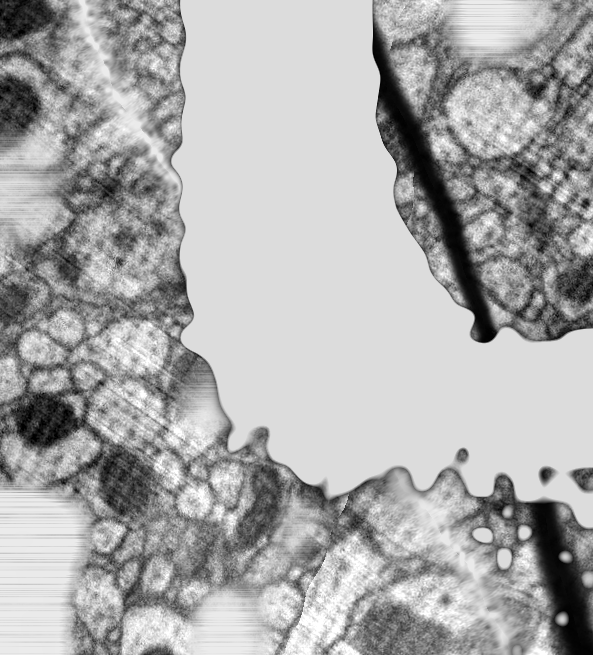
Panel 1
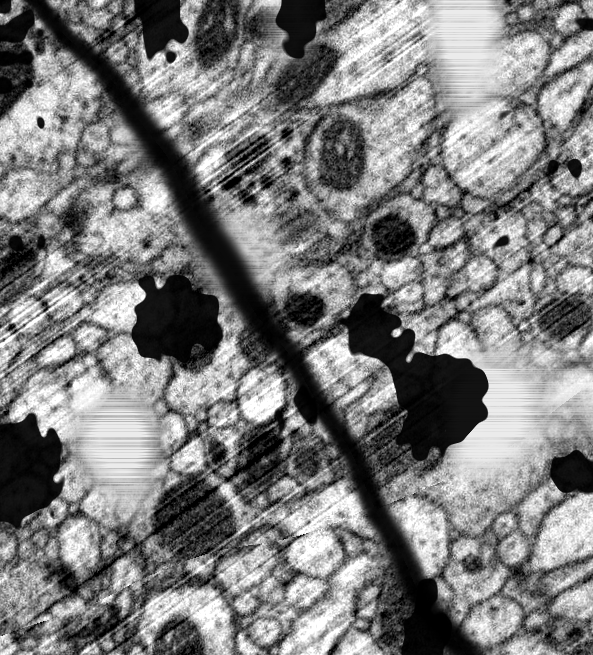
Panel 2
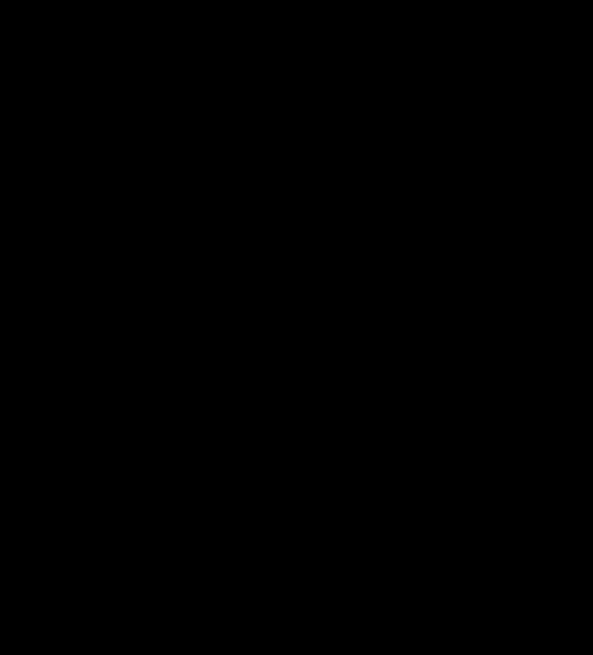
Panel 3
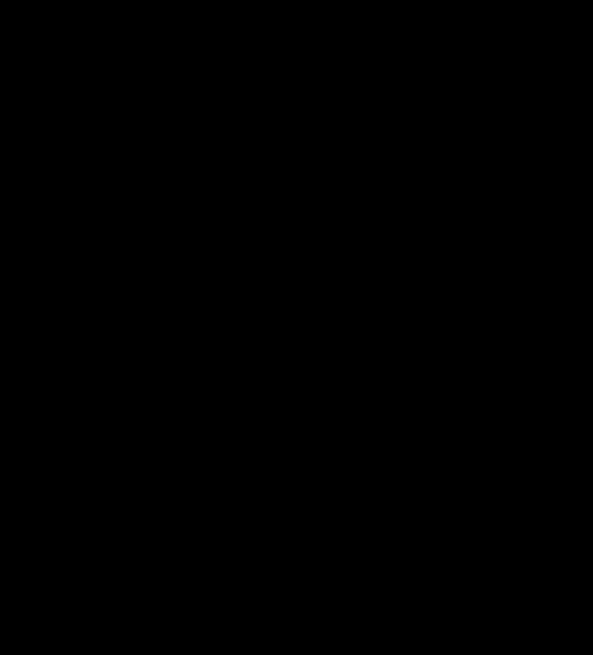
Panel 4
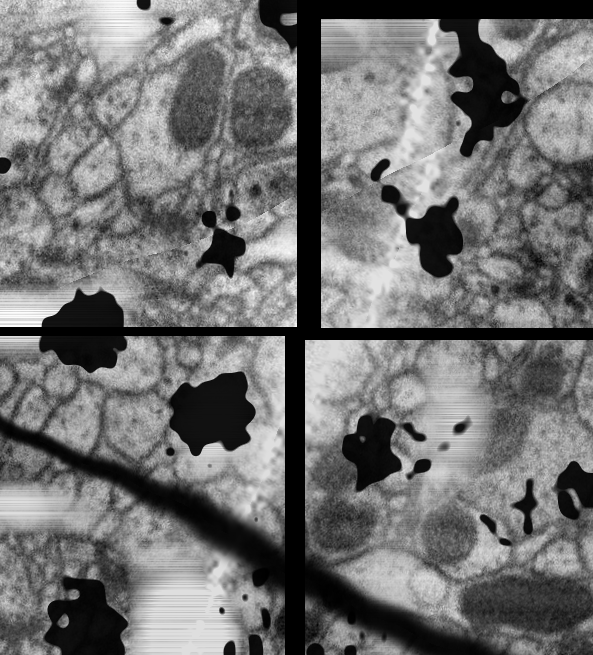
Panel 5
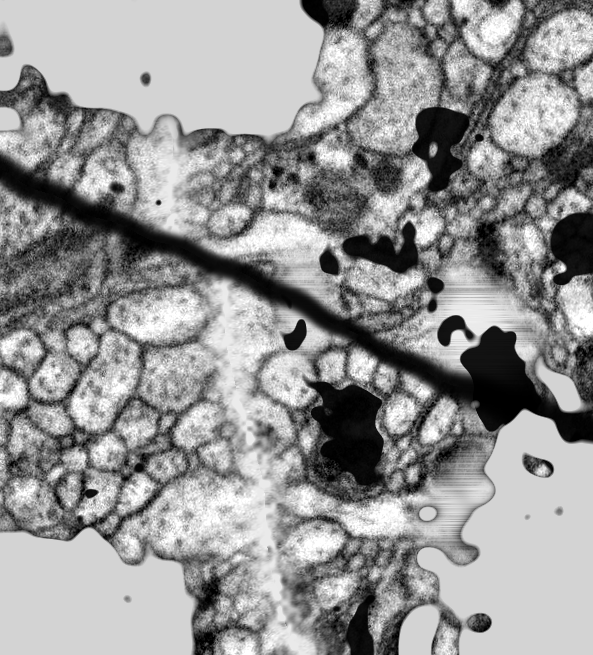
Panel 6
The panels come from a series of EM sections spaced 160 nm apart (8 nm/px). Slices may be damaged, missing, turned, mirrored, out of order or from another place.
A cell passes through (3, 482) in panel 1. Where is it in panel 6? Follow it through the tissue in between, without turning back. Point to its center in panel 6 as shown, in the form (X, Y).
(34, 453)

